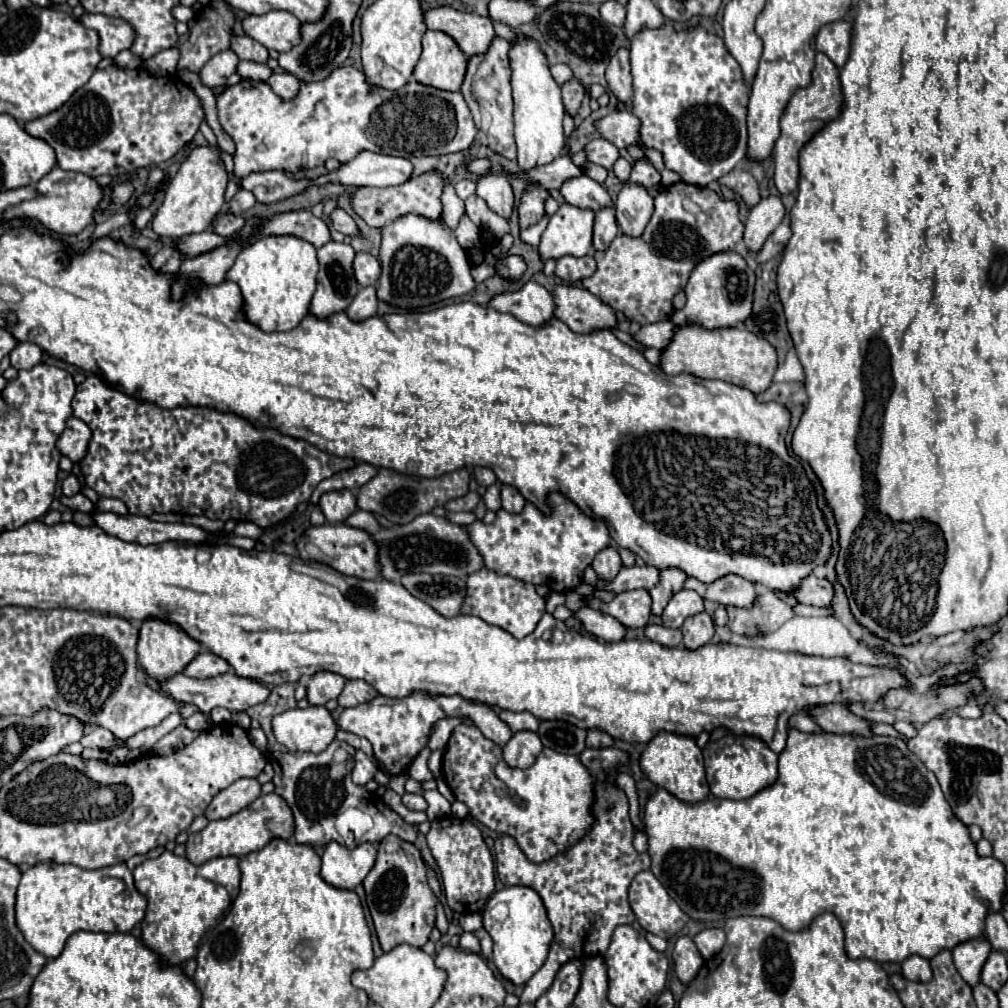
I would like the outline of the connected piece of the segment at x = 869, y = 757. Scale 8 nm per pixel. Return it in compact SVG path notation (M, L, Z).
M789 729L787 733L787 745L785 749L779 753L779 777L773 785L761 789L759 793L755 793L753 797L749 799L743 799L743 801L731 801L731 799L719 799L719 797L713 797L713 799L705 799L705 801L699 801L699 803L685 803L677 797L673 797L669 791L665 789L659 789L649 801L647 801L647 807L645 807L645 831L647 831L647 853L651 855L651 873L661 881L661 885L667 889L667 893L671 895L671 899L693 919L693 921L727 921L731 917L741 917L741 915L761 915L761 917L769 917L769 919L775 919L783 929L787 931L803 931L803 929L809 929L811 921L821 915L821 913L833 913L841 925L843 925L843 931L845 931L845 951L851 959L861 959L861 957L867 957L867 959L873 959L877 963L885 963L885 961L893 961L893 963L901 963L903 959L907 959L909 955L921 955L925 959L931 959L935 957L935 953L943 951L943 949L953 949L957 943L963 943L963 941L969 941L969 939L977 939L977 937L983 937L983 921L985 921L985 915L989 911L1001 911L1003 907L1003 865L999 865L999 861L995 861L993 857L977 857L977 849L975 849L975 843L971 841L969 837L969 829L961 823L961 821L955 821L953 813L951 813L951 807L947 805L943 793L941 793L941 787L935 779L935 775L915 757L915 753L911 753L907 749L907 743L903 739L897 739L897 737L883 737L883 735L871 735L871 737L861 737L861 735L837 735L837 733L803 733L803 731L797 731L797 729Z

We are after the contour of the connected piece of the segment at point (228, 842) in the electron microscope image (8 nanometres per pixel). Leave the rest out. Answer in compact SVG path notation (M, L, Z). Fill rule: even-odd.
M269 793L269 795L261 795L259 799L255 799L249 807L241 809L239 813L227 817L227 819L217 819L211 821L203 831L201 831L201 841L199 841L199 833L189 833L189 841L185 843L185 857L193 863L193 865L203 865L209 859L215 857L227 857L227 855L247 855L253 851L263 849L271 839L279 837L279 839L291 839L293 837L293 813L291 807L285 803L283 797L279 797L277 793Z

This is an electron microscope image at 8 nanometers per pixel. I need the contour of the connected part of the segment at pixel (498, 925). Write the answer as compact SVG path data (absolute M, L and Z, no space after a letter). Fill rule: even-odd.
M503 887L493 893L487 901L485 913L493 909L497 903L505 903L509 907L509 915L505 921L495 921L491 915L483 915L483 927L493 937L493 961L499 973L511 981L515 987L525 985L545 963L549 947L553 943L553 927L547 917L545 905L541 897L531 887Z

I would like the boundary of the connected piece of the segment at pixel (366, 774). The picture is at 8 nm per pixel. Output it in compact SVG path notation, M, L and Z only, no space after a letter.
M357 749L357 753L355 753L355 767L351 771L353 781L357 785L365 785L367 781L371 781L375 777L375 773L377 773L377 767L373 765L373 761L361 749Z

